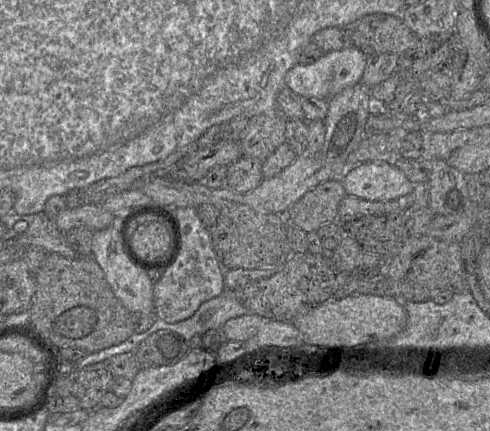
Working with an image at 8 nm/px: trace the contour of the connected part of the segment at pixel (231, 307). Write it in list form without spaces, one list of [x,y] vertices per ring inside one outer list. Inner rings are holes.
[[[225,289],[219,296],[202,303],[190,318],[177,323],[166,323],[160,319],[155,319],[152,326],[145,332],[148,331],[149,336],[156,331],[169,330],[189,341],[193,336],[202,335],[209,330],[221,330],[228,320],[247,314],[250,314],[250,311],[239,301],[236,292]]]

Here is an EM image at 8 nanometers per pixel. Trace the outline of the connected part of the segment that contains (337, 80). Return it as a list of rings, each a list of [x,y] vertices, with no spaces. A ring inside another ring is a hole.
[[[355,46],[324,53],[311,64],[297,64],[285,76],[286,87],[302,98],[330,99],[344,89],[360,83],[367,56]]]

